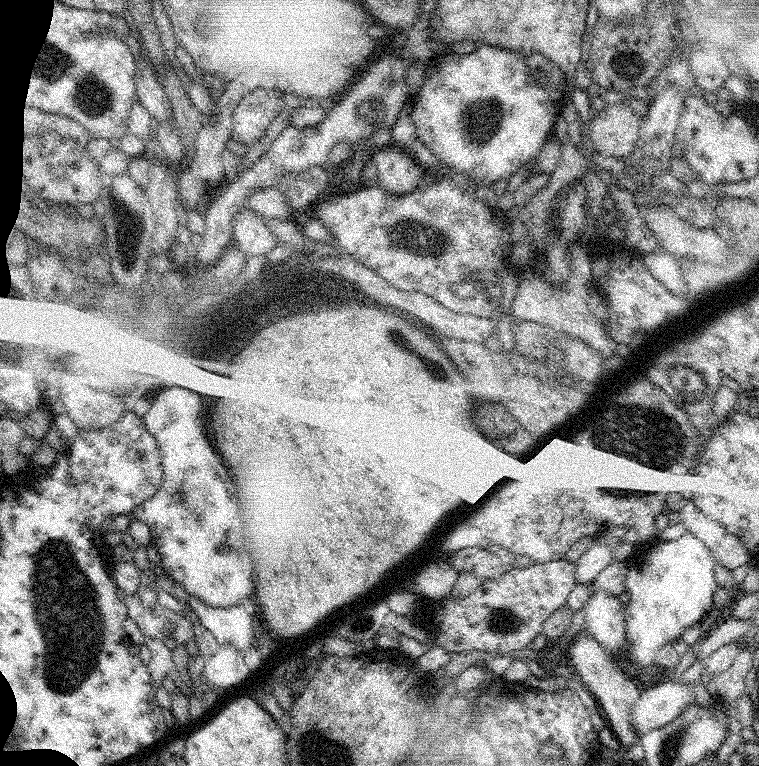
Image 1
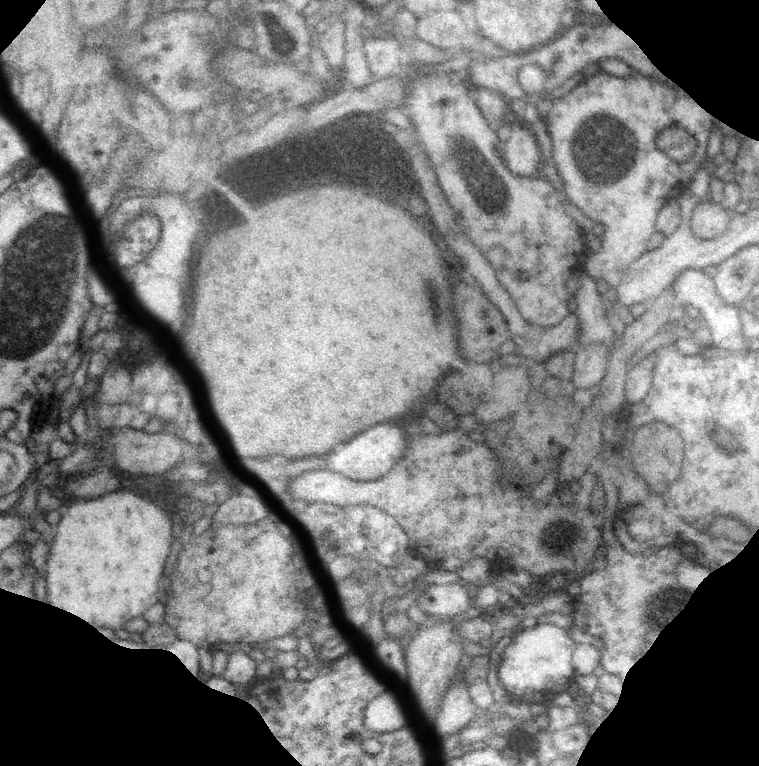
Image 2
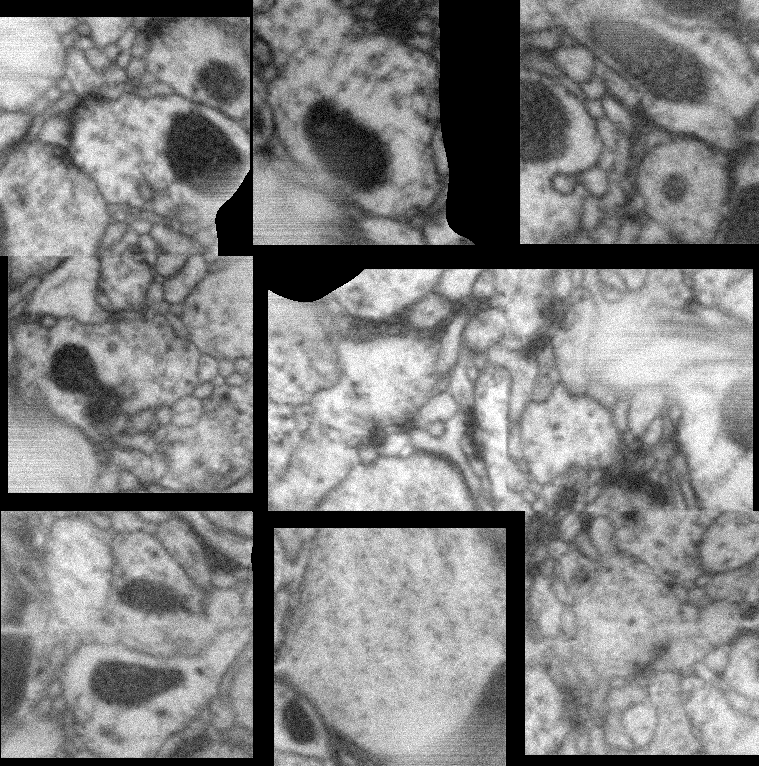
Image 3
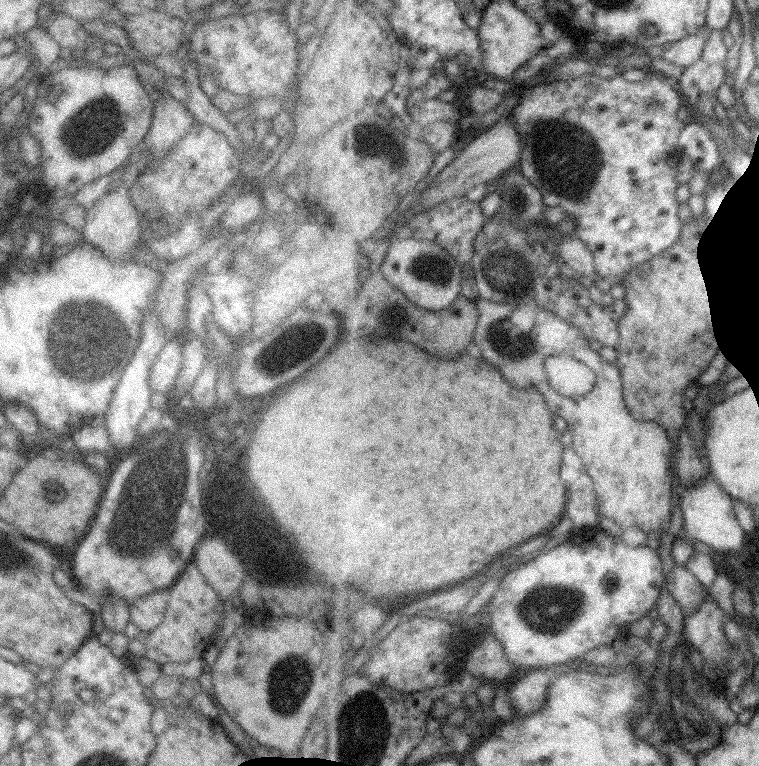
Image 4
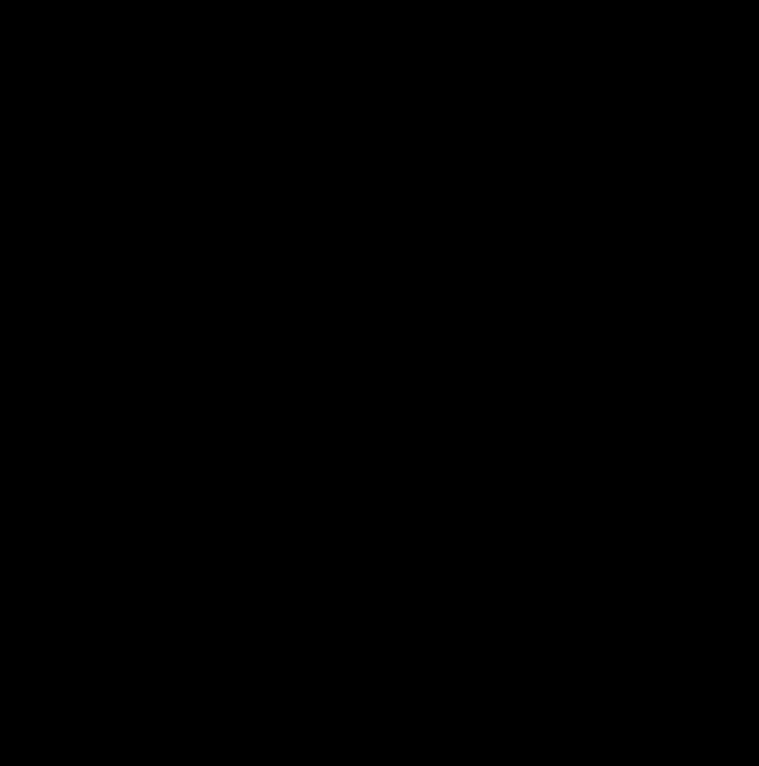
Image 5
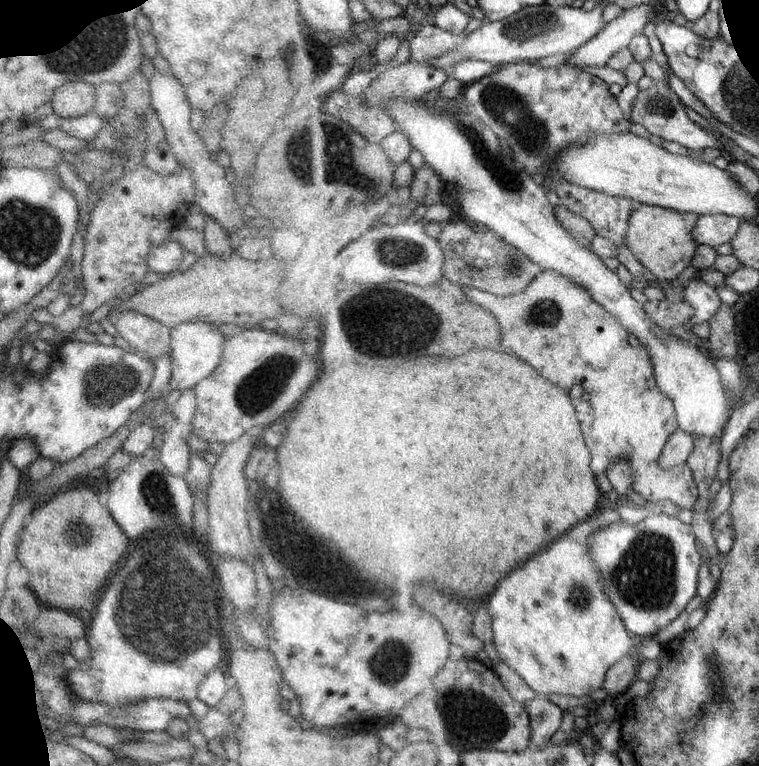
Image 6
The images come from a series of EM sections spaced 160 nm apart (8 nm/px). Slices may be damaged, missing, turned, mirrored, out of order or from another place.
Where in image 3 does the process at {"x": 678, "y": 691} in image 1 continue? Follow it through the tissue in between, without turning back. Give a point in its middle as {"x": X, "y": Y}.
{"x": 72, "y": 288}

